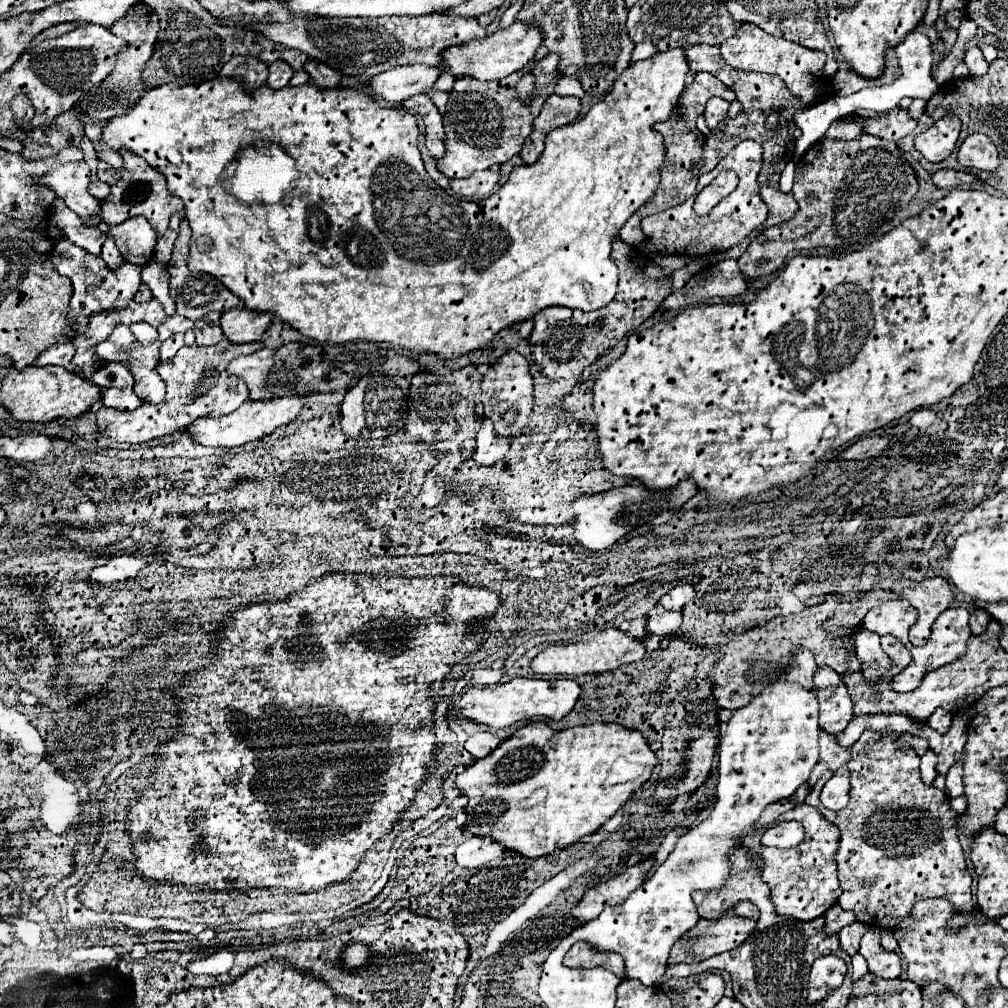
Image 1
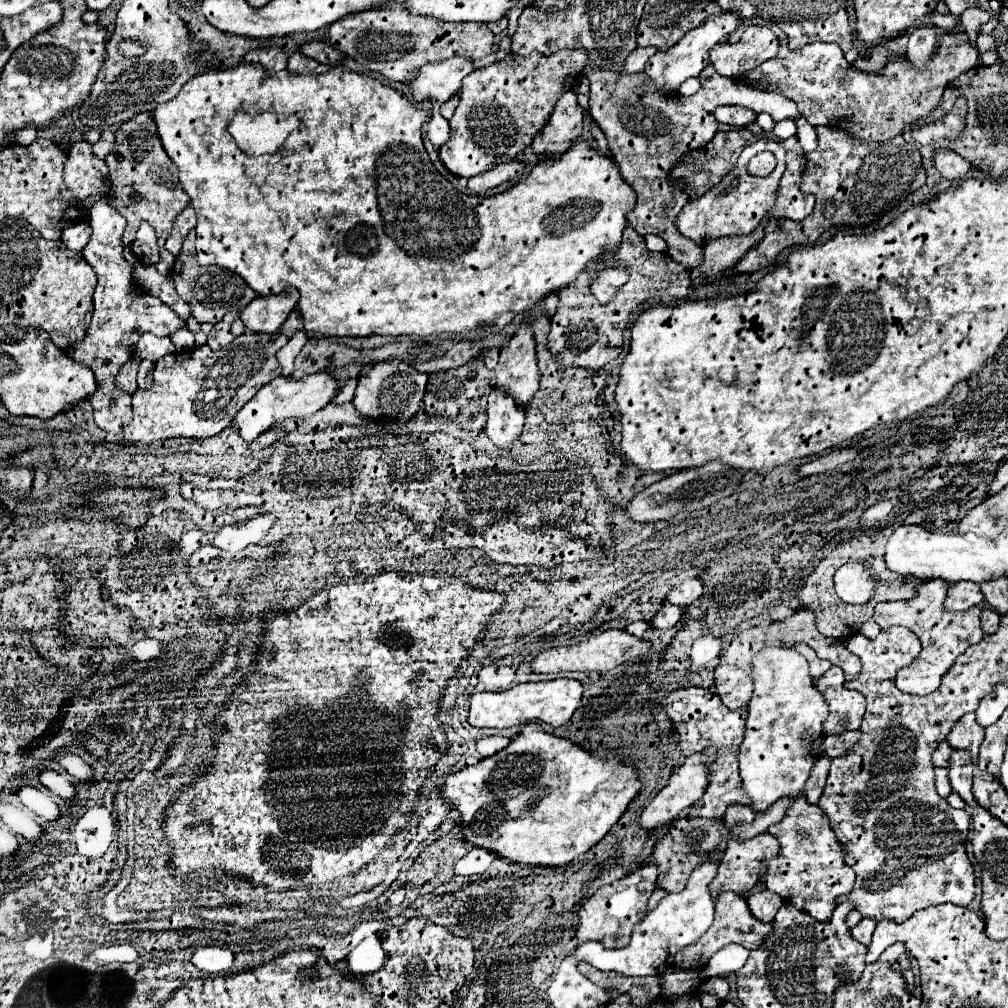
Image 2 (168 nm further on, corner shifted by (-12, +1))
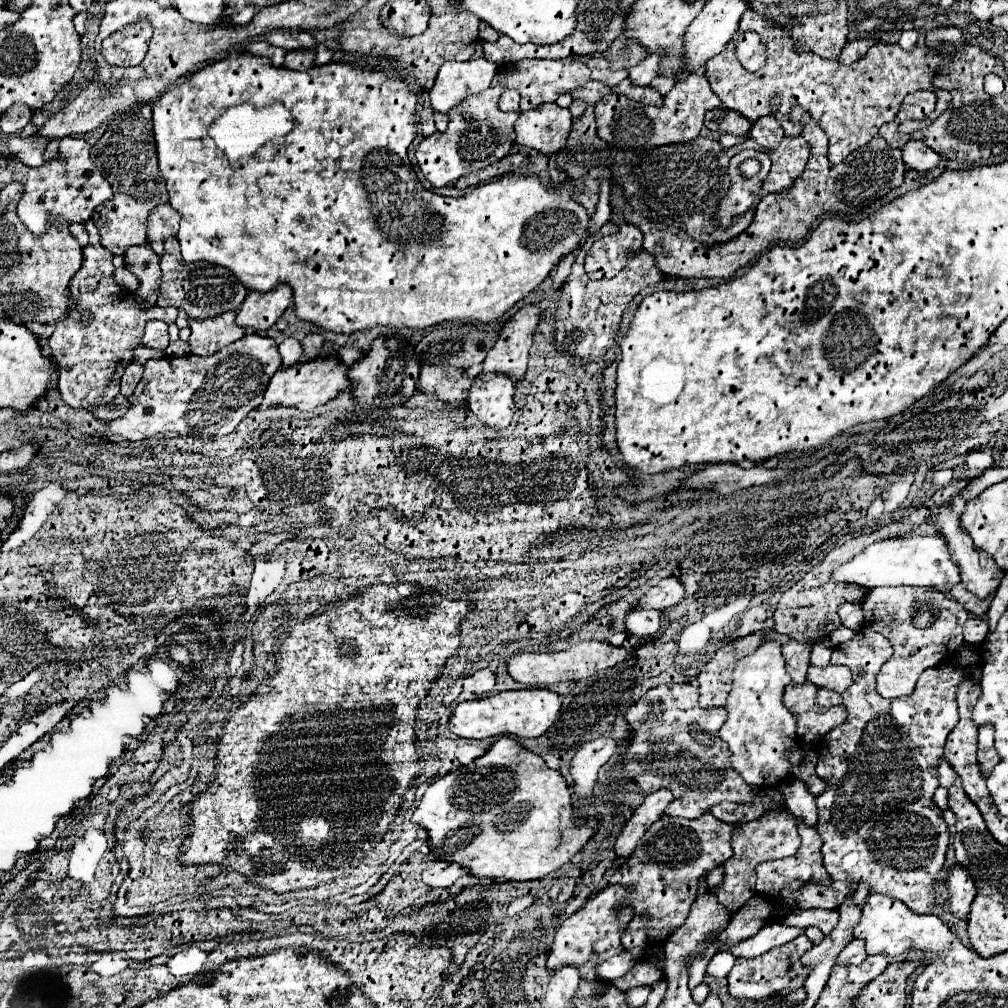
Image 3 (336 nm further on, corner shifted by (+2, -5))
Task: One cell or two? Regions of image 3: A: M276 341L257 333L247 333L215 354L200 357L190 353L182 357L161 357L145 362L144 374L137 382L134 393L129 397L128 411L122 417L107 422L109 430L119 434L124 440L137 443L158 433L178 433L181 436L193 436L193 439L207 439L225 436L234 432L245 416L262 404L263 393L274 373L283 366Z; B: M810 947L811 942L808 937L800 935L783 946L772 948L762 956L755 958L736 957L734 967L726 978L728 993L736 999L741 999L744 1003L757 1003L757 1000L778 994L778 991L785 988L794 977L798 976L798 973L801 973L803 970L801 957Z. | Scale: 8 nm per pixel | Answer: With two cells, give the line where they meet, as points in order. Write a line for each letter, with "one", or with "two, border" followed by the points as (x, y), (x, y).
A: one
B: one

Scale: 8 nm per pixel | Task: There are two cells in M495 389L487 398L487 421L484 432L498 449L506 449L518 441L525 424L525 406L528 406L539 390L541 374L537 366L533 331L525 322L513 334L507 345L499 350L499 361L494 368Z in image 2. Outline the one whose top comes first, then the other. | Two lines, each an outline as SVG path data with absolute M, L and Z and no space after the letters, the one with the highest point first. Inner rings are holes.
M525 322L513 334L507 345L499 350L499 361L494 368L495 373L495 389L502 390L511 396L517 406L525 409L539 390L541 374L537 366L537 357L535 351L535 342L533 331L528 322Z
M492 389L487 398L487 421L484 432L498 449L506 449L518 441L525 424L525 409L499 389Z

